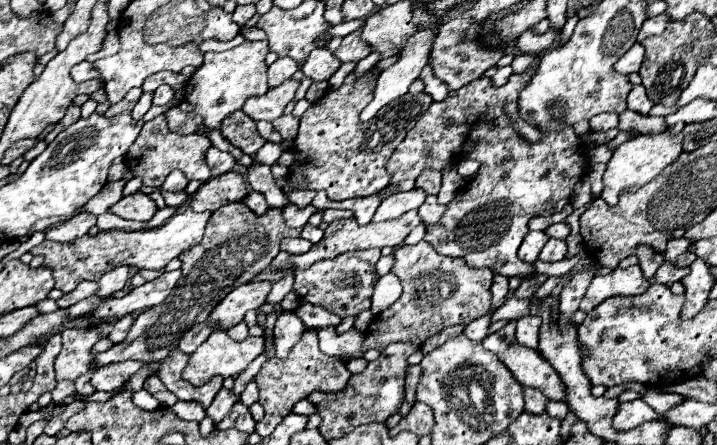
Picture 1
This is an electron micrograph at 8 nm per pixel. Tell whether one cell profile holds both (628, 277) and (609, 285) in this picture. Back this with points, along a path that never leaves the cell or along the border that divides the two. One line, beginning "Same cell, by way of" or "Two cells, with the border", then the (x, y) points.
Same cell, by way of (619, 284)

